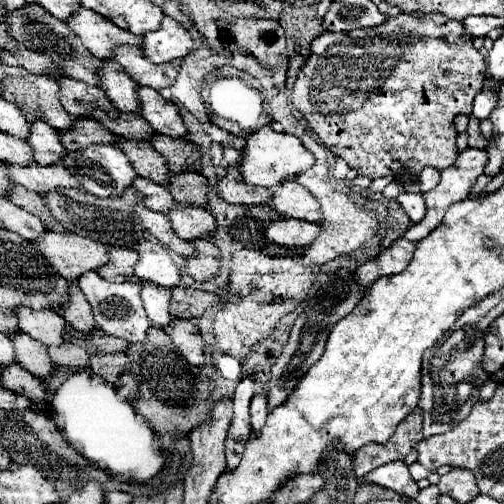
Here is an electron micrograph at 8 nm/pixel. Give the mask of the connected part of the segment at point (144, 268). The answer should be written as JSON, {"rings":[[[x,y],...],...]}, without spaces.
{"rings":[[[149,240],[141,242],[139,254],[141,254],[141,260],[135,266],[137,278],[165,288],[175,288],[183,284],[181,268],[169,256],[169,250],[163,248],[159,242],[149,242]]]}

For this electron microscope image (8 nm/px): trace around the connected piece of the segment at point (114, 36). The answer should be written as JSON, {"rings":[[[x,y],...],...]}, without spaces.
{"rings":[[[79,8],[77,14],[67,24],[81,38],[81,42],[89,48],[89,52],[93,52],[93,56],[99,60],[111,60],[117,46],[139,48],[143,40],[143,36],[125,32],[117,28],[113,22],[105,20],[103,16],[87,8]]]}

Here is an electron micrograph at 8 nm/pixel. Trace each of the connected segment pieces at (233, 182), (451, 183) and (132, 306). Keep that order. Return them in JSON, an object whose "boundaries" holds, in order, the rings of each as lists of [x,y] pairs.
{"boundaries":[[[[227,168],[227,178],[221,178],[217,188],[219,196],[229,204],[255,206],[255,204],[269,204],[269,200],[273,198],[271,188],[245,184],[239,168]]],[[[467,148],[467,150],[463,150],[463,152],[459,154],[459,158],[455,160],[455,164],[441,172],[441,182],[437,184],[437,188],[433,188],[433,190],[429,190],[429,192],[423,194],[423,196],[425,196],[427,214],[425,214],[425,218],[423,218],[421,222],[415,222],[415,224],[411,224],[411,226],[407,228],[405,238],[411,240],[411,242],[419,242],[419,240],[423,240],[427,234],[431,234],[431,232],[441,224],[441,220],[443,220],[443,216],[445,216],[445,210],[447,210],[451,204],[469,198],[469,188],[475,184],[477,176],[483,174],[485,164],[487,164],[487,152],[485,152],[485,150],[477,150],[477,148]]],[[[87,272],[77,280],[79,290],[85,294],[87,302],[93,308],[95,322],[99,328],[111,336],[125,338],[129,342],[145,342],[147,330],[151,328],[149,318],[145,314],[143,302],[141,302],[141,282],[123,282],[123,284],[111,284],[103,280],[97,272]]]]}

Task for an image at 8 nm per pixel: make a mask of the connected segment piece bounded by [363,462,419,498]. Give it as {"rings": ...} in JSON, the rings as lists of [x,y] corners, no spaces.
{"rings":[[[391,462],[391,464],[383,464],[379,468],[375,468],[373,472],[369,472],[363,482],[369,484],[379,484],[381,488],[393,490],[397,494],[403,494],[407,498],[417,498],[419,494],[419,486],[417,482],[413,482],[409,468],[403,462]]]}

